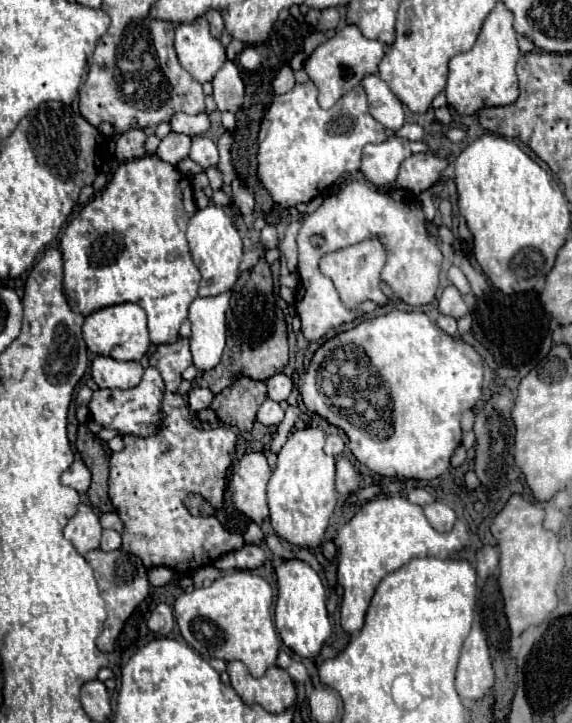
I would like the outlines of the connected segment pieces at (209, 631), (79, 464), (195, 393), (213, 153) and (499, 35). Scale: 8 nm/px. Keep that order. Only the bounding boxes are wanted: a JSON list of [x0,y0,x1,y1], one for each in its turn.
[[175,569,279,677],[61,459,91,493],[189,387,213,411],[189,137,219,169],[445,1,521,115]]

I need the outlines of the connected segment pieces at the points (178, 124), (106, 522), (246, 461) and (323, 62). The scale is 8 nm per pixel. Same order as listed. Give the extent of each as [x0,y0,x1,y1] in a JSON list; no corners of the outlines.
[[171,111,211,137],[99,513,123,531],[231,453,271,525],[305,25,385,109]]

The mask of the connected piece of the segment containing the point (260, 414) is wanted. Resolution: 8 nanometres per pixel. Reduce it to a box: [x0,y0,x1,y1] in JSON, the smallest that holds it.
[257,399,283,427]

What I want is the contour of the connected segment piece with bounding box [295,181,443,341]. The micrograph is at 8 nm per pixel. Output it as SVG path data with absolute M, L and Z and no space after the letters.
M351 181L339 193L325 197L317 211L305 219L297 235L299 287L295 291L295 307L301 317L301 331L309 341L321 341L335 327L365 315L363 309L349 313L343 307L331 279L319 273L319 259L331 251L371 239L371 235L379 235L379 239L383 239L383 247L387 247L387 263L381 271L381 281L411 307L421 307L435 299L443 257L439 245L429 237L421 201L407 189L377 191L371 183Z

